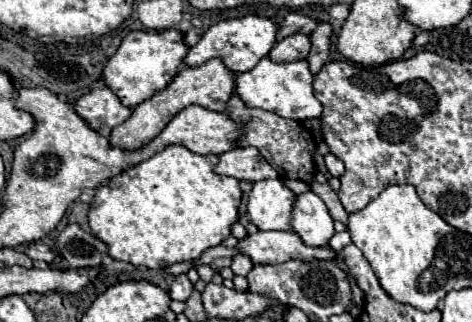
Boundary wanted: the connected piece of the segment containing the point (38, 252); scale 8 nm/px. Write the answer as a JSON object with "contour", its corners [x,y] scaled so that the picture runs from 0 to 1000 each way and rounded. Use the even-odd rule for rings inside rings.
{"contour":[[[66,755],[57,773],[53,773],[53,792],[61,792],[74,817],[112,817],[112,804],[117,804],[117,786],[100,767],[100,761],[91,761],[91,755]]]}

